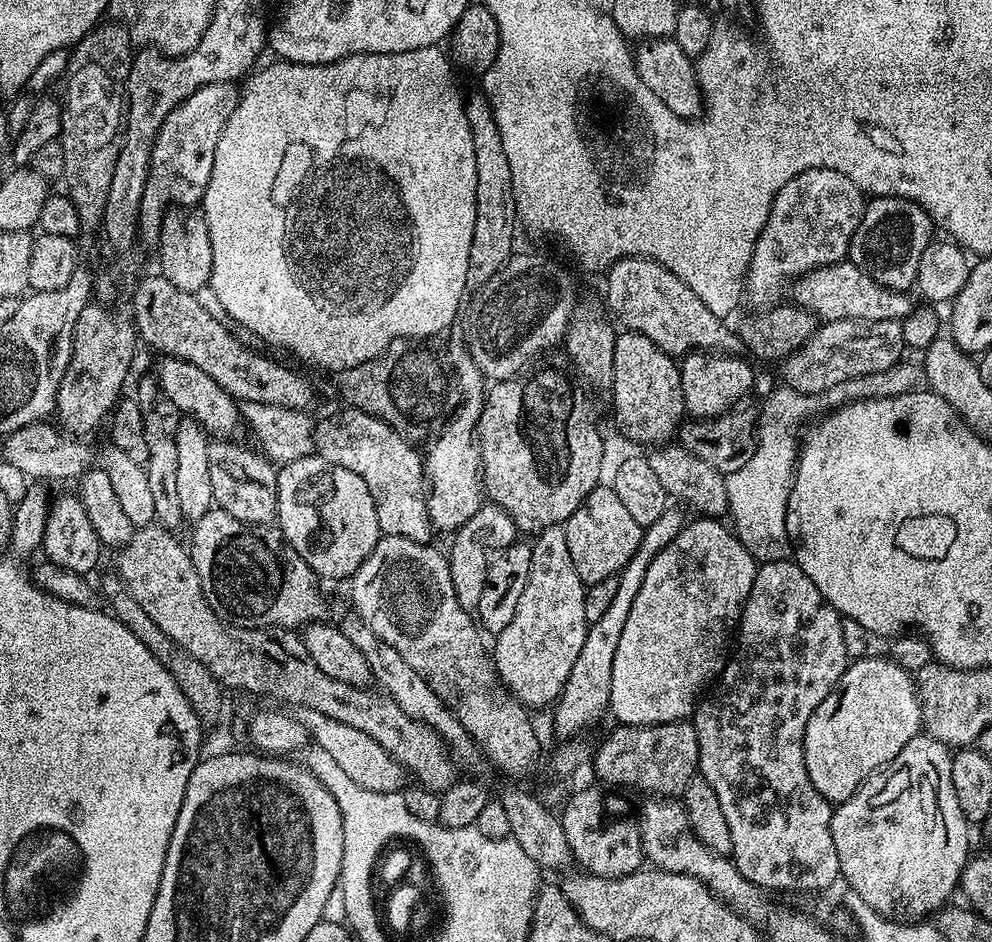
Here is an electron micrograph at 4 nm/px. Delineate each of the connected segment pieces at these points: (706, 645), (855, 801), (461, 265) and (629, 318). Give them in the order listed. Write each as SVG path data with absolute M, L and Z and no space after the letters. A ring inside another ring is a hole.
M696 518L696 521L685 523L684 529L650 562L646 570L646 578L642 578L642 590L638 590L638 598L634 598L634 606L630 606L630 614L626 617L626 627L622 629L622 638L618 641L618 650L614 653L614 670L612 671L612 685L610 686L610 702L608 703L611 715L617 716L620 724L634 726L650 726L651 724L674 724L677 720L688 720L695 713L698 701L701 699L700 688L707 689L723 672L726 657L729 655L728 635L733 635L740 619L740 610L744 599L750 594L750 586L754 582L757 570L756 559L749 554L746 546L732 531L727 523L716 518Z
M927 734L915 736L910 738L910 742L906 742L906 746L902 746L898 758L894 758L879 772L873 774L846 802L835 805L832 813L832 833L834 834L834 846L838 850L840 859L840 875L843 883L848 883L847 887L854 894L858 894L858 898L862 898L862 902L866 902L866 906L870 906L878 914L901 922L920 922L945 907L951 901L948 899L951 898L952 891L955 893L960 887L960 875L970 859L970 851L968 852L970 825L958 806L958 798L954 794L954 782L950 782L951 765L952 752L948 745L938 742L933 736Z
M433 46L422 50L406 50L390 54L354 54L341 60L330 62L330 72L280 72L280 104L244 104L239 99L236 109L230 114L222 134L218 138L218 146L214 150L214 170L210 170L210 182L206 186L206 194L202 201L202 213L206 226L209 228L210 248L213 250L213 270L210 291L216 295L218 303L224 307L223 315L229 321L237 320L244 328L249 328L260 340L273 344L276 348L285 348L293 352L300 360L308 364L317 364L320 368L329 368L332 374L339 374L344 368L356 368L365 364L375 356L383 356L385 350L395 340L420 338L416 336L436 336L439 332L447 333L457 323L456 311L460 308L460 299L466 294L466 270L470 257L470 244L474 236L475 218L475 166L474 138L471 136L470 122L467 120L465 101L460 98L456 89L456 80L452 77L454 64L447 55L440 53L439 47Z
M623 256L607 269L608 300L606 308L613 317L624 323L630 332L640 332L654 346L658 346L667 356L683 358L690 352L715 352L717 354L736 354L741 351L740 337L727 328L719 316L710 314L702 298L678 278L666 266L646 259L645 256Z

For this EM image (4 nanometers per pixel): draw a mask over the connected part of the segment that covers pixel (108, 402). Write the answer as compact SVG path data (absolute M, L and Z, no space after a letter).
M90 302L78 314L76 333L72 336L72 357L58 386L54 409L55 419L60 419L59 427L76 438L87 437L87 432L94 431L104 415L117 407L138 345L131 315L127 311L112 311L116 310Z

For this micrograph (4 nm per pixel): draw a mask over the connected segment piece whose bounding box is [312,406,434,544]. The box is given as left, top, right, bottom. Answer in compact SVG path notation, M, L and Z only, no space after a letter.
M345 407L345 412L336 412L325 420L317 419L314 424L312 437L316 443L315 455L326 458L326 462L334 462L334 466L342 466L346 470L354 470L362 482L370 490L374 498L374 510L378 510L378 526L381 533L386 536L410 538L410 542L419 544L429 543L433 538L434 529L432 520L428 517L428 493L426 491L426 477L424 475L424 462L421 453L404 437L396 433L384 420L366 414L361 408Z

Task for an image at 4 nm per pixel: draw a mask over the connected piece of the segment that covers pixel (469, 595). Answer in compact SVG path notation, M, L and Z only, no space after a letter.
M485 502L462 527L456 529L451 540L452 549L446 552L450 582L454 582L454 594L458 594L458 602L462 602L464 608L474 610L482 599L482 589L486 587L486 574L492 558L506 546L517 543L518 529L506 510L497 504Z

